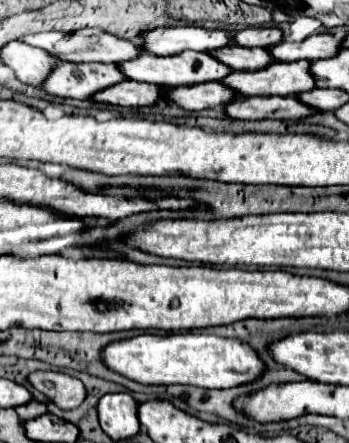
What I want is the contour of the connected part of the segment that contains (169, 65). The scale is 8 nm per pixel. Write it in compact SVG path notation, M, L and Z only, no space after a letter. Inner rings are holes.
M184 51L180 55L168 55L168 57L154 57L154 55L142 55L132 61L120 63L120 69L124 75L128 75L132 81L144 81L144 83L156 83L162 87L182 87L192 83L208 83L208 81L222 81L226 75L230 75L230 67L226 63L218 63L210 53L198 53L198 51Z

